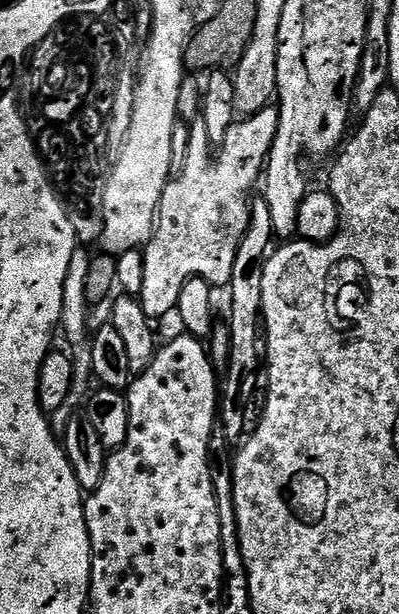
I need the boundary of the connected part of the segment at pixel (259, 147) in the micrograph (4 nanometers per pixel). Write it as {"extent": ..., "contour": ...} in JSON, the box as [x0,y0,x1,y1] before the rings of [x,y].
{"extent":[137,105,279,321],"contour":[[[272,105],[259,112],[250,120],[251,127],[236,125],[227,131],[225,141],[221,144],[220,153],[216,159],[211,159],[213,144],[205,133],[205,121],[198,118],[190,124],[188,152],[185,167],[181,174],[172,178],[163,190],[159,202],[159,214],[155,217],[155,231],[147,246],[142,248],[144,259],[144,281],[137,296],[148,318],[152,321],[163,319],[174,312],[179,306],[181,289],[191,279],[203,279],[212,288],[226,288],[231,282],[233,261],[237,261],[237,251],[247,232],[251,220],[251,204],[256,194],[255,186],[260,186],[267,158],[271,155],[271,146],[277,137],[279,128],[279,109]]]}

